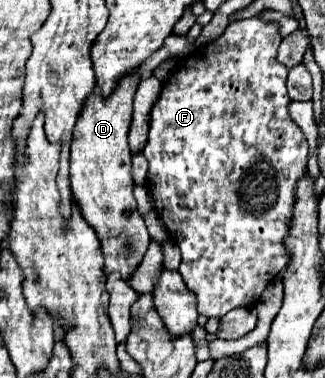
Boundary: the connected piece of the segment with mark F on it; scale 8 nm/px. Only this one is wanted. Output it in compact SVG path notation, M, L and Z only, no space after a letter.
M259 17L243 19L229 23L223 35L219 35L215 41L195 49L177 71L173 71L167 81L163 83L163 91L159 99L153 103L151 109L151 127L149 127L149 141L145 145L143 155L149 161L149 179L147 187L153 195L155 211L163 219L167 231L171 233L171 239L179 245L181 249L181 265L179 273L191 293L197 297L197 311L207 317L217 317L221 319L225 313L229 313L235 307L245 307L245 305L255 305L263 293L263 289L287 269L289 261L289 251L283 245L285 235L289 233L289 221L293 213L293 203L295 203L295 187L297 181L305 175L307 171L307 159L309 159L309 149L307 149L307 139L303 131L291 121L289 117L289 97L287 97L287 69L283 63L277 61L277 49L281 43L279 29L275 23L263 23Z

